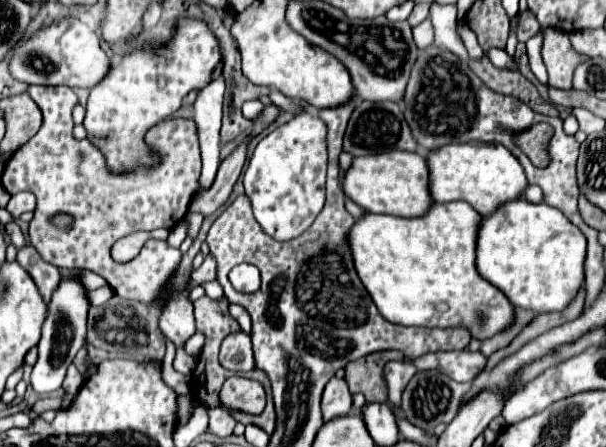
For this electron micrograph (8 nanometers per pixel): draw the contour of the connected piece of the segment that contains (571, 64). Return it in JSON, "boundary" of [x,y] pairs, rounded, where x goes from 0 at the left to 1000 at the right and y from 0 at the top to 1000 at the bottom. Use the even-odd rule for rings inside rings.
{"boundary":[[[898,65],[898,92],[894,92],[894,132],[904,154],[908,186],[914,195],[941,199],[944,195],[944,163],[947,154],[970,136],[967,123],[947,119],[937,74],[921,65]]]}

